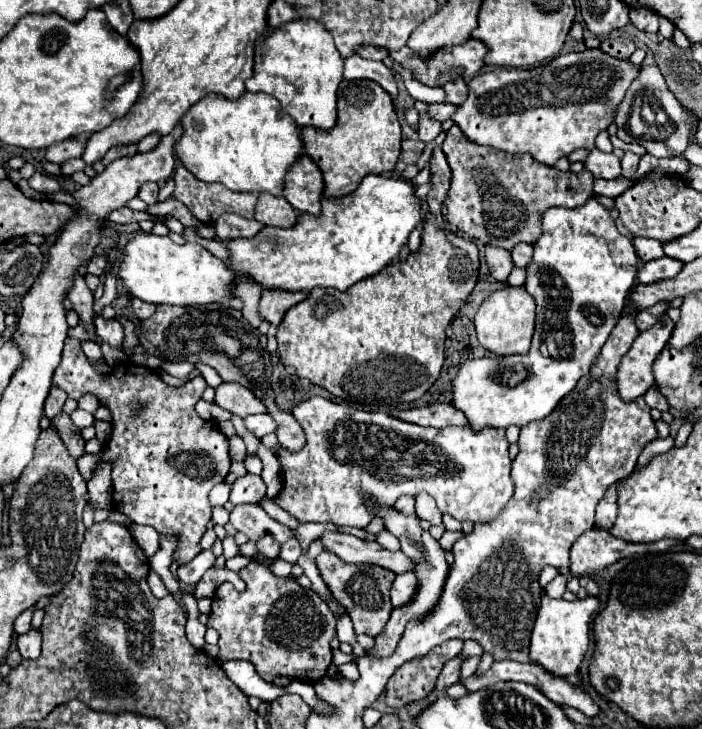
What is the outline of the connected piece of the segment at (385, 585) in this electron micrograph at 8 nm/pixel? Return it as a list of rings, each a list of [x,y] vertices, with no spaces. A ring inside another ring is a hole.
[[[324,550],[316,558],[316,564],[318,564],[318,570],[320,570],[324,582],[328,584],[328,590],[350,614],[354,632],[378,636],[384,630],[384,626],[390,618],[390,612],[394,608],[390,602],[390,586],[392,586],[392,578],[396,578],[396,574],[392,574],[386,568],[374,566],[374,564],[346,564],[328,550]]]

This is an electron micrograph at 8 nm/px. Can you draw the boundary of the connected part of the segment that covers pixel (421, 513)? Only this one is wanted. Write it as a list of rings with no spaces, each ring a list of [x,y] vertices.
[[[418,494],[416,496],[416,516],[422,518],[422,520],[432,522],[434,526],[442,524],[442,514],[436,508],[436,502],[430,494]]]

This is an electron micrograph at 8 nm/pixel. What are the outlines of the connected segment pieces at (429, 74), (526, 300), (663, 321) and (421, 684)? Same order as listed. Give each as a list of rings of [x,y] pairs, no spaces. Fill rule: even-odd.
[[[470,38],[466,44],[438,50],[428,62],[412,54],[412,50],[408,50],[406,46],[388,54],[392,60],[408,68],[418,82],[426,86],[444,86],[444,82],[452,78],[464,78],[466,82],[474,78],[484,68],[486,52],[488,48],[480,40]]]
[[[504,286],[490,294],[478,308],[474,316],[478,342],[496,356],[526,354],[530,350],[530,340],[534,334],[534,298],[524,286]]]
[[[664,314],[650,330],[638,334],[634,340],[618,370],[618,394],[624,398],[624,402],[632,402],[644,396],[654,386],[652,364],[668,344],[672,328],[672,320]]]
[[[460,638],[442,642],[422,660],[408,662],[404,664],[404,670],[396,670],[396,674],[386,684],[386,704],[392,708],[402,708],[432,692],[444,662],[458,656],[462,644],[464,642]]]

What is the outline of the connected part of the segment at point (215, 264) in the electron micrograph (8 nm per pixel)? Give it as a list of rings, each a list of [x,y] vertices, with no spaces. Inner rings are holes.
[[[138,234],[124,246],[124,254],[118,262],[116,274],[122,280],[122,288],[130,296],[140,298],[150,304],[176,304],[176,306],[210,304],[210,302],[220,302],[224,298],[230,298],[232,282],[234,282],[232,270],[228,270],[228,266],[220,258],[212,256],[200,244],[186,242],[186,244],[178,246],[168,236],[154,236],[154,234]]]

